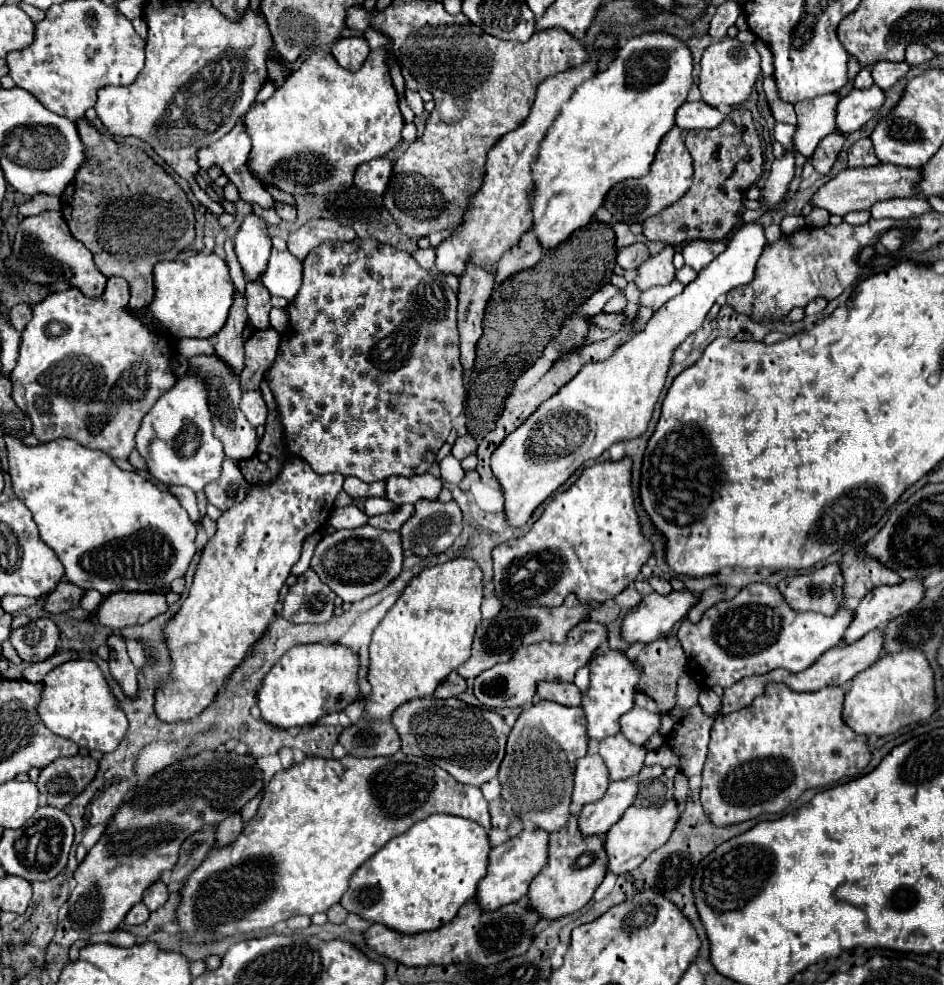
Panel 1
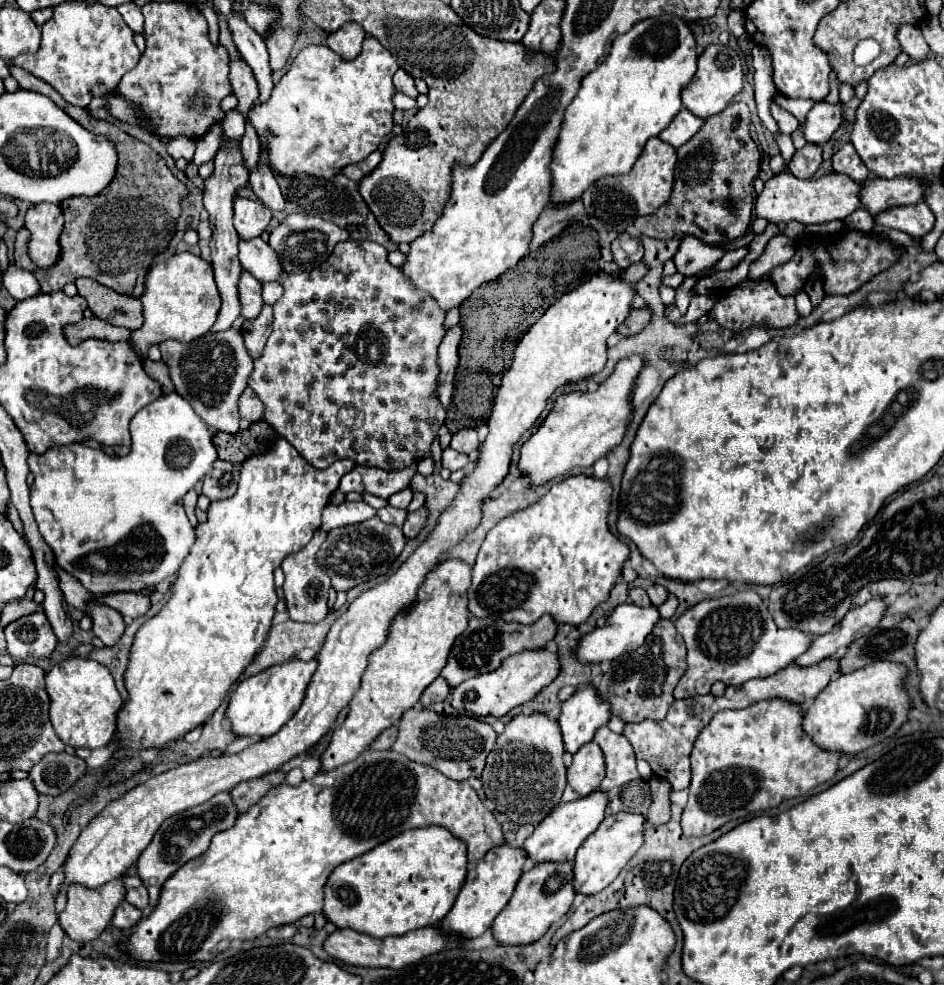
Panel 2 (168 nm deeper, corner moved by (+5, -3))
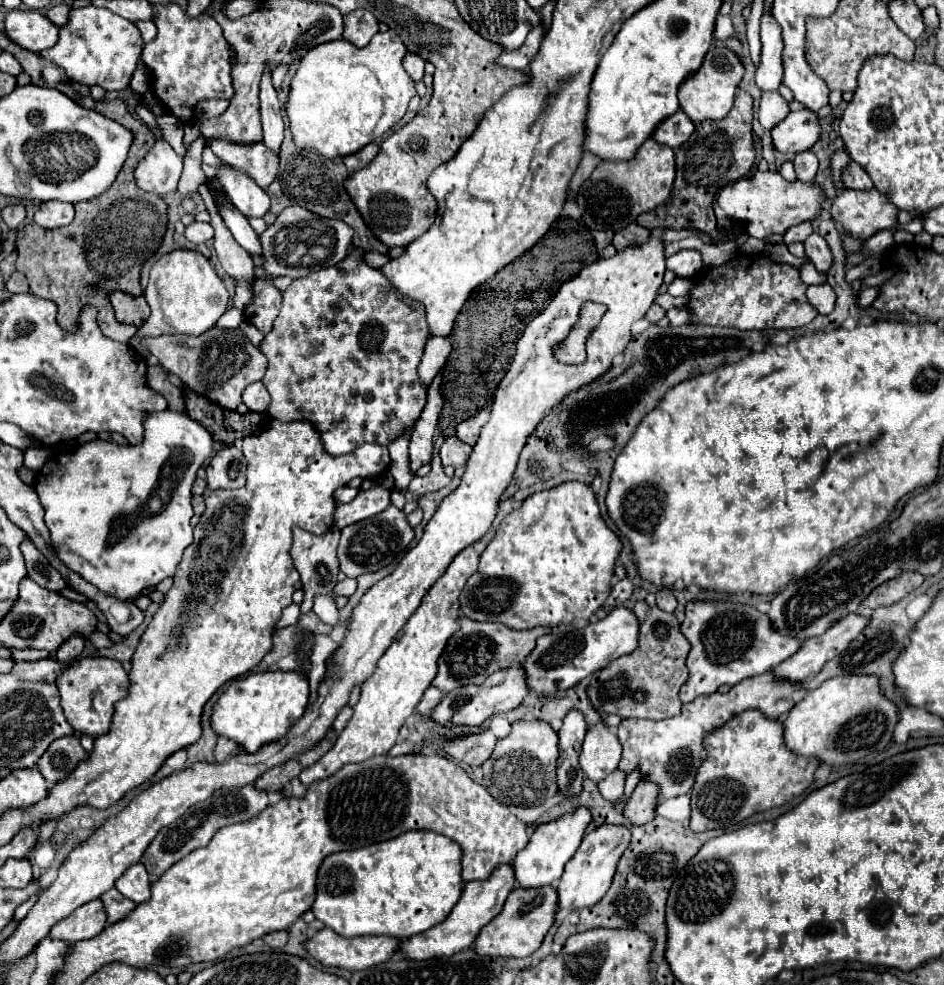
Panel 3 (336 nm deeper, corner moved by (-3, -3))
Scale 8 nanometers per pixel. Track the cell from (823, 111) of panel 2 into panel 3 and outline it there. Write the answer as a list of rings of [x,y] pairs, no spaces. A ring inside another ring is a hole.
[[[807,109],[789,113],[773,131],[773,145],[781,153],[801,153],[811,149],[821,139],[819,115]]]

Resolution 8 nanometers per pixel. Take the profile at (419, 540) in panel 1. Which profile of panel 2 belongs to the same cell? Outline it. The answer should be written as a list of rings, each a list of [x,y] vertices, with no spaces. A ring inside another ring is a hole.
[[[423,507],[417,509],[417,511],[413,511],[413,513],[407,513],[407,519],[405,519],[403,527],[401,527],[403,533],[405,533],[405,537],[413,539],[421,531],[421,527],[425,525],[425,519],[427,519],[427,511]]]

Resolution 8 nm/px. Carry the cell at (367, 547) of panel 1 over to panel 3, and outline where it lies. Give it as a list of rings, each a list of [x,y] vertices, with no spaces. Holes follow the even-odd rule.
[[[391,505],[387,511],[371,517],[371,519],[359,521],[355,525],[349,525],[341,531],[341,541],[339,541],[339,549],[337,549],[339,567],[351,579],[357,579],[365,573],[375,573],[375,571],[387,567],[399,555],[403,555],[411,541],[413,541],[413,529],[409,527],[405,513]]]

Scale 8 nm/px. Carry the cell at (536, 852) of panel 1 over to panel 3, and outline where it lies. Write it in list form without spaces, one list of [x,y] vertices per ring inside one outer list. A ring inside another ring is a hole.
[[[511,863],[495,867],[491,877],[487,877],[483,881],[469,881],[469,883],[465,883],[463,895],[459,899],[459,903],[453,907],[451,915],[443,923],[423,931],[423,935],[415,935],[411,939],[401,941],[401,951],[407,953],[409,959],[433,959],[433,957],[453,955],[453,953],[459,953],[463,949],[473,947],[479,931],[501,913],[509,893],[515,887],[517,887],[517,879],[515,879],[515,871],[513,871]]]

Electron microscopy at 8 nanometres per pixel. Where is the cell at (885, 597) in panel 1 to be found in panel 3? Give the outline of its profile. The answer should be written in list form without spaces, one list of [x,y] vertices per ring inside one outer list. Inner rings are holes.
[[[847,615],[845,619],[837,621],[831,629],[827,629],[823,635],[815,639],[807,639],[803,647],[791,657],[779,663],[775,667],[775,675],[789,679],[791,683],[801,683],[803,679],[815,675],[821,671],[821,667],[833,659],[835,655],[841,655],[853,639],[859,637],[859,633],[867,627],[869,617],[863,615]]]

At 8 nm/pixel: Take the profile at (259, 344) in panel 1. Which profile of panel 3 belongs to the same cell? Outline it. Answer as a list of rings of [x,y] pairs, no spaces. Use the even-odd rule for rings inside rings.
[[[255,279],[255,303],[245,309],[247,321],[253,323],[263,335],[267,335],[273,327],[281,311],[281,293],[273,287],[271,279]]]

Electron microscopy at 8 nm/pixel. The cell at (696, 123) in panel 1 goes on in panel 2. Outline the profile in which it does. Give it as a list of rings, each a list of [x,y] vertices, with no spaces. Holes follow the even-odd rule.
[[[681,109],[675,119],[671,121],[671,125],[659,133],[659,139],[673,145],[673,147],[679,147],[683,143],[687,143],[697,131],[699,127],[703,125],[703,121],[699,117],[695,117],[691,111],[687,109]]]

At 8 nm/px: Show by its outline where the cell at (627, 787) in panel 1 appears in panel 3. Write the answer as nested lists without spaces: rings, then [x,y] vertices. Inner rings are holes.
[[[577,807],[575,811],[569,811],[551,823],[539,825],[533,831],[527,847],[523,851],[519,851],[519,855],[513,861],[515,877],[517,877],[519,885],[539,887],[539,885],[547,885],[547,883],[551,883],[551,885],[559,883],[567,861],[573,859],[573,855],[575,855],[577,847],[581,845],[583,835],[585,835],[587,827],[591,825],[591,821],[593,821],[591,811],[587,807]]]

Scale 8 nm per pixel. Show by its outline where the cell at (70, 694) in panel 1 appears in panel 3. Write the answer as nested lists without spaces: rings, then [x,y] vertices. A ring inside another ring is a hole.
[[[81,657],[73,661],[71,665],[65,665],[59,679],[57,689],[61,695],[61,707],[65,711],[67,721],[71,727],[89,737],[99,737],[109,731],[111,717],[113,717],[113,705],[127,697],[127,673],[121,663],[105,657]]]

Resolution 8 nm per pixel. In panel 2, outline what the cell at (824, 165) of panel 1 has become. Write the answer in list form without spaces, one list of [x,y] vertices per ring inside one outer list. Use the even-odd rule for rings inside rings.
[[[805,145],[803,149],[797,149],[789,161],[789,173],[807,179],[813,177],[815,171],[821,165],[821,147],[819,145]]]

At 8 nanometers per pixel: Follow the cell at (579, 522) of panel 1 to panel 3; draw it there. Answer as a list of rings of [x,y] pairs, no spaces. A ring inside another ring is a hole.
[[[567,481],[547,491],[529,495],[517,511],[511,511],[501,525],[493,541],[481,553],[479,569],[467,581],[461,595],[461,611],[475,621],[497,621],[511,629],[533,629],[537,625],[561,625],[561,623],[587,623],[593,613],[607,601],[611,593],[611,577],[615,575],[615,563],[623,543],[605,525],[597,497],[591,485],[581,481]]]

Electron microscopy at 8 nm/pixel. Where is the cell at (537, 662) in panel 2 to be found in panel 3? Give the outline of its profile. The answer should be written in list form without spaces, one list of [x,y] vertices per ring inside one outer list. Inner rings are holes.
[[[523,665],[499,669],[493,675],[489,675],[487,681],[481,685],[463,685],[463,687],[457,687],[455,691],[447,693],[443,697],[443,703],[439,703],[439,709],[435,707],[433,719],[441,721],[445,725],[451,725],[451,723],[455,723],[455,725],[481,725],[485,719],[489,719],[495,713],[513,711],[515,707],[519,707],[523,703],[523,699],[529,693],[531,693],[531,687],[527,685],[527,673],[525,673]]]

